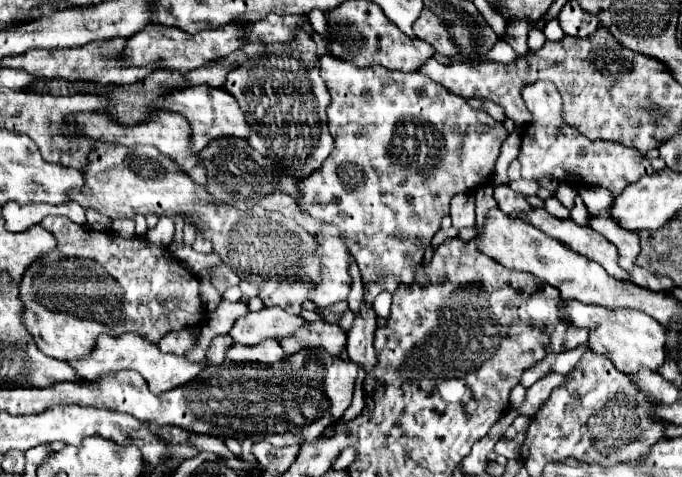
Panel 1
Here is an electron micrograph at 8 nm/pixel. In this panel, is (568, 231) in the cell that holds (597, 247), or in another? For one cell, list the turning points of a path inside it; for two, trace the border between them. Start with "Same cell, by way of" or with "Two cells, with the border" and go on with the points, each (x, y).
Same cell, by way of (581, 246)

